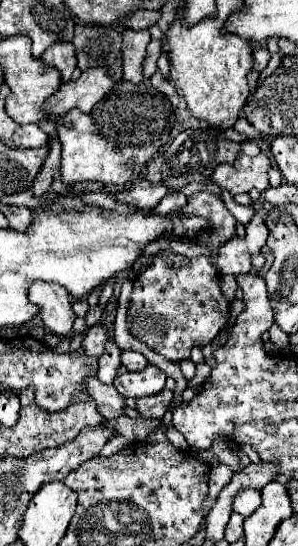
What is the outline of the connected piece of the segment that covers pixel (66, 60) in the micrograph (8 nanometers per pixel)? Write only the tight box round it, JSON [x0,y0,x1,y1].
[42,41,76,81]

